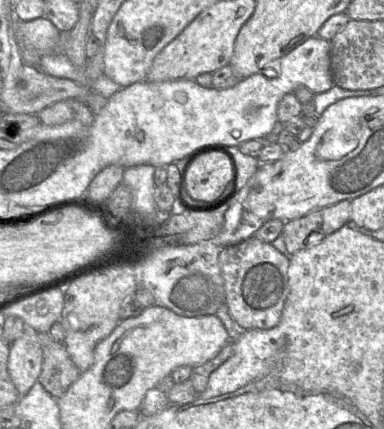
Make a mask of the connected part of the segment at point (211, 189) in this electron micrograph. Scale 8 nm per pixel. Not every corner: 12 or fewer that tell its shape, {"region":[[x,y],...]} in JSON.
{"region":[[211,152],[188,168],[178,197],[188,207],[217,200],[236,172]]}

